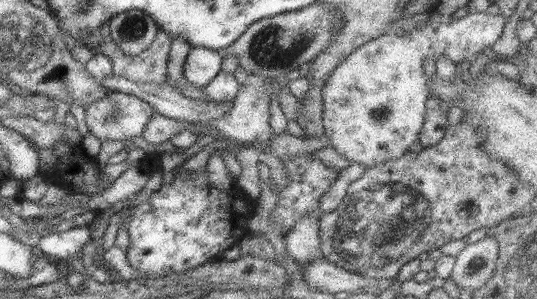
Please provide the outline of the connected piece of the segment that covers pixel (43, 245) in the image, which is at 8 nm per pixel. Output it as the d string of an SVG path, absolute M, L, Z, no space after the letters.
M74 226L64 232L48 231L40 237L36 252L43 256L53 256L59 260L80 257L82 246L89 242L89 226Z

